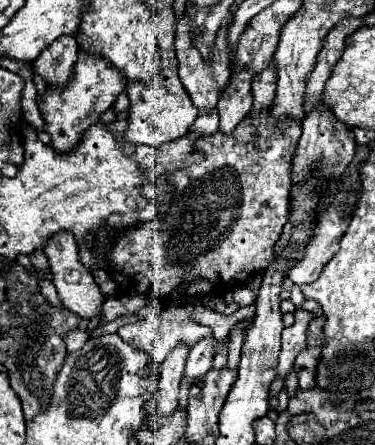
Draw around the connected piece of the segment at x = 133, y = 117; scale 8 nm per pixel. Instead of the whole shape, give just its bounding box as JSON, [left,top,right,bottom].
[124,31,198,147]

